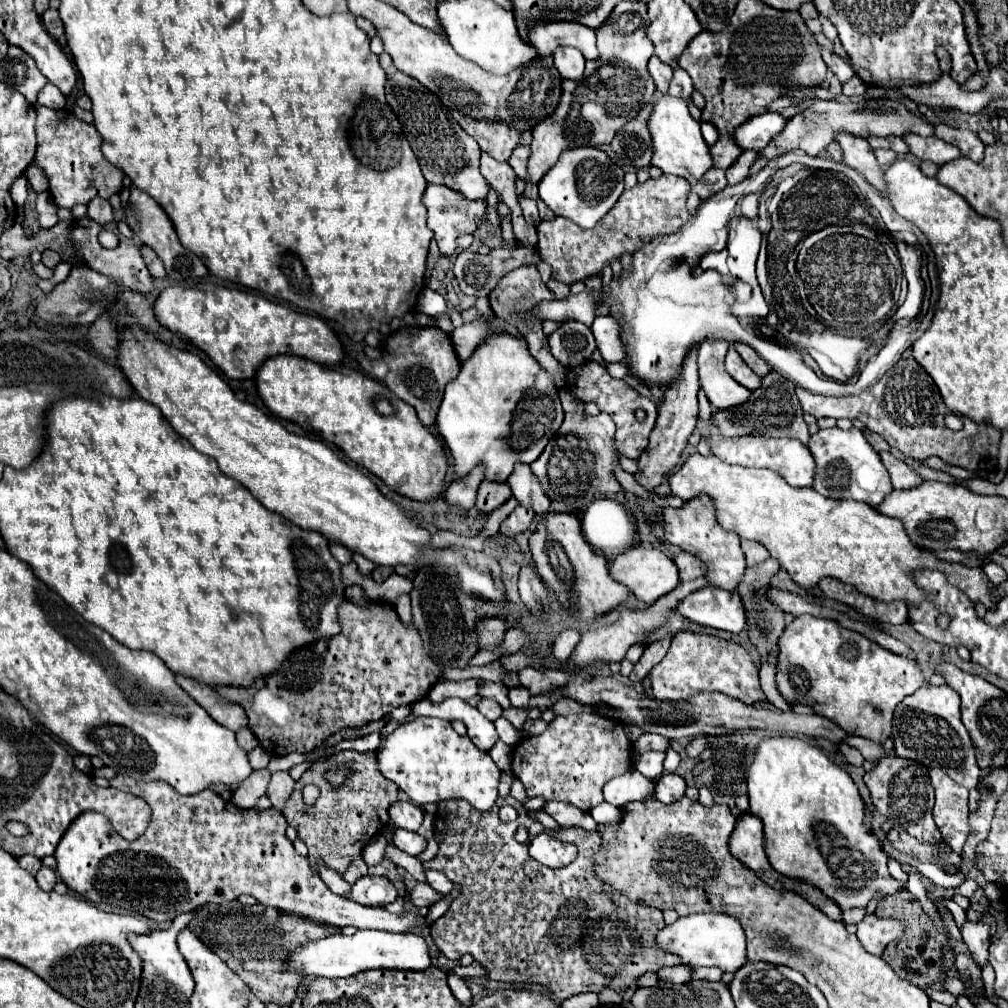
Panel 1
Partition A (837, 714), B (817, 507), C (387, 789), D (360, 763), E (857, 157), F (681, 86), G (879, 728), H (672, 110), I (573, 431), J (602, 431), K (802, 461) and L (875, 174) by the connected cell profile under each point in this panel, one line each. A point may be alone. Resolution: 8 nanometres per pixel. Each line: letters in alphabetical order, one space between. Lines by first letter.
A G
B
C D
E L
F
H
I J
K

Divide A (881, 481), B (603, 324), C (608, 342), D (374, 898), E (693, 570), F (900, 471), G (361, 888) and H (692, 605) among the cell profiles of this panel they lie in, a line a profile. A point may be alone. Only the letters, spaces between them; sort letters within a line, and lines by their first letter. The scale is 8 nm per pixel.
A
B C
D G
E
F
H

